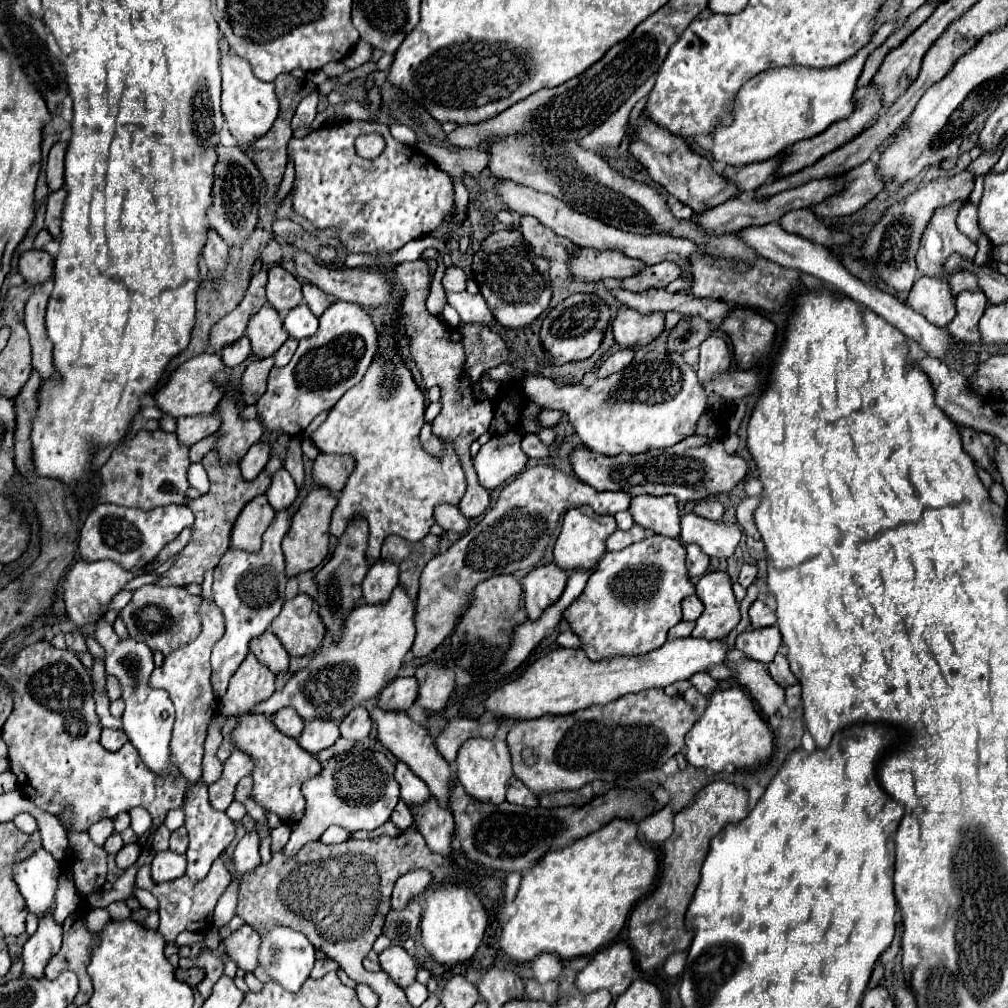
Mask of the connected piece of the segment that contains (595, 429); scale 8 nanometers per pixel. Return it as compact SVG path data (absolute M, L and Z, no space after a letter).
M647 352L641 362L633 362L609 378L599 378L591 386L559 388L551 378L537 374L527 374L521 386L527 398L541 408L565 410L581 442L605 456L669 448L695 434L699 416L707 408L707 392L699 384L697 372L677 352Z

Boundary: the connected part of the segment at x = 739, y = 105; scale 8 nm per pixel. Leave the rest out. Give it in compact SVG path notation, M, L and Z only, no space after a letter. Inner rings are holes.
M885 22L871 38L871 42L857 52L851 60L835 68L803 68L803 66L785 66L769 68L757 74L753 80L741 86L735 94L731 108L731 124L717 124L713 130L713 148L711 156L715 162L725 162L729 166L743 166L755 160L767 160L781 154L787 146L813 138L827 130L833 122L845 118L853 110L853 92L857 78L861 76L867 54L883 44L883 40L895 30L897 22ZM769 154L769 156L755 156Z

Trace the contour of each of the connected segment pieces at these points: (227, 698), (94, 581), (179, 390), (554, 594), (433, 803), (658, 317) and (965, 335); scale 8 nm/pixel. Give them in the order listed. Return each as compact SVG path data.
M253 652L247 654L239 670L233 674L227 694L221 698L223 716L243 716L275 692L275 674L265 668Z
M79 558L69 572L63 578L63 600L65 600L65 608L69 618L77 624L83 626L87 622L97 622L99 620L99 610L103 606L107 606L111 602L111 598L133 578L133 574L125 568L121 568L121 564L115 564L113 560L95 560L95 562L87 562L83 558Z
M203 352L203 354L183 362L169 376L169 380L155 392L155 404L161 412L165 412L173 418L211 414L223 396L223 390L219 384L225 384L225 382L227 382L227 374L225 374L225 364L223 364L221 356L217 356L213 352Z
M557 564L537 566L523 578L525 608L531 620L537 620L541 612L561 596L567 578L569 572L563 572Z
M435 798L411 810L415 816L415 826L423 834L427 848L437 854L449 856L451 854L451 832L455 828L451 812L443 808Z
M627 308L613 320L613 334L615 342L633 348L633 346L647 346L663 332L665 316L661 312L655 314L639 314L637 310Z
M965 290L957 296L957 316L951 320L947 326L949 334L957 342L973 344L977 342L979 336L979 318L983 316L987 308L987 298L983 296L981 290Z

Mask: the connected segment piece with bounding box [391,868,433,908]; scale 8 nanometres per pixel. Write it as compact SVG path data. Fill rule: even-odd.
M423 868L399 876L399 880L395 882L395 888L393 888L391 908L405 908L405 904L407 904L411 898L423 894L423 890L431 884L431 880L433 880L431 872L427 872L427 870L423 870Z

